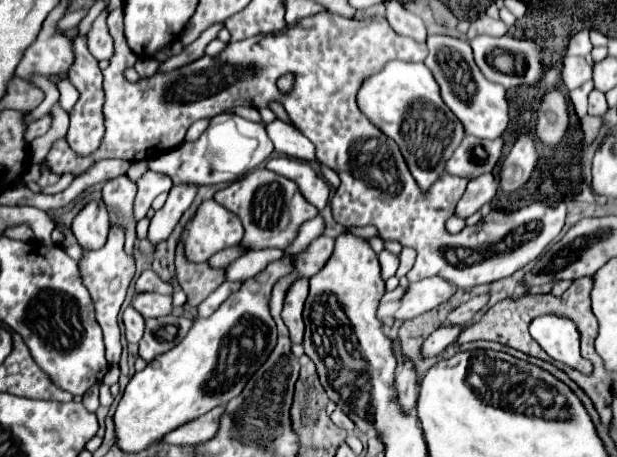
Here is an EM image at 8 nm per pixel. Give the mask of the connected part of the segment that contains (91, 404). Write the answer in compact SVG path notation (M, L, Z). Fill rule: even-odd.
M97 381L87 393L83 396L82 403L85 406L85 408L90 411L95 413L96 410L99 408L100 403L99 403L99 388L102 384L102 381Z

